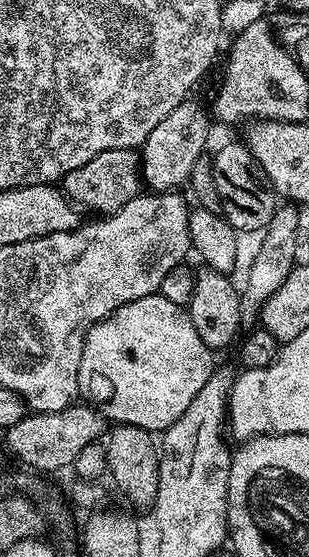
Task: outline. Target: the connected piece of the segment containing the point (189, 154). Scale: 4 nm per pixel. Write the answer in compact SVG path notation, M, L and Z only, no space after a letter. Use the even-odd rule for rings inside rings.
M187 98L151 134L147 134L145 143L139 149L141 158L141 179L144 187L150 193L172 192L188 185L191 170L195 170L195 162L199 162L201 156L206 155L205 143L209 140L208 111L201 109L201 104L194 98Z

